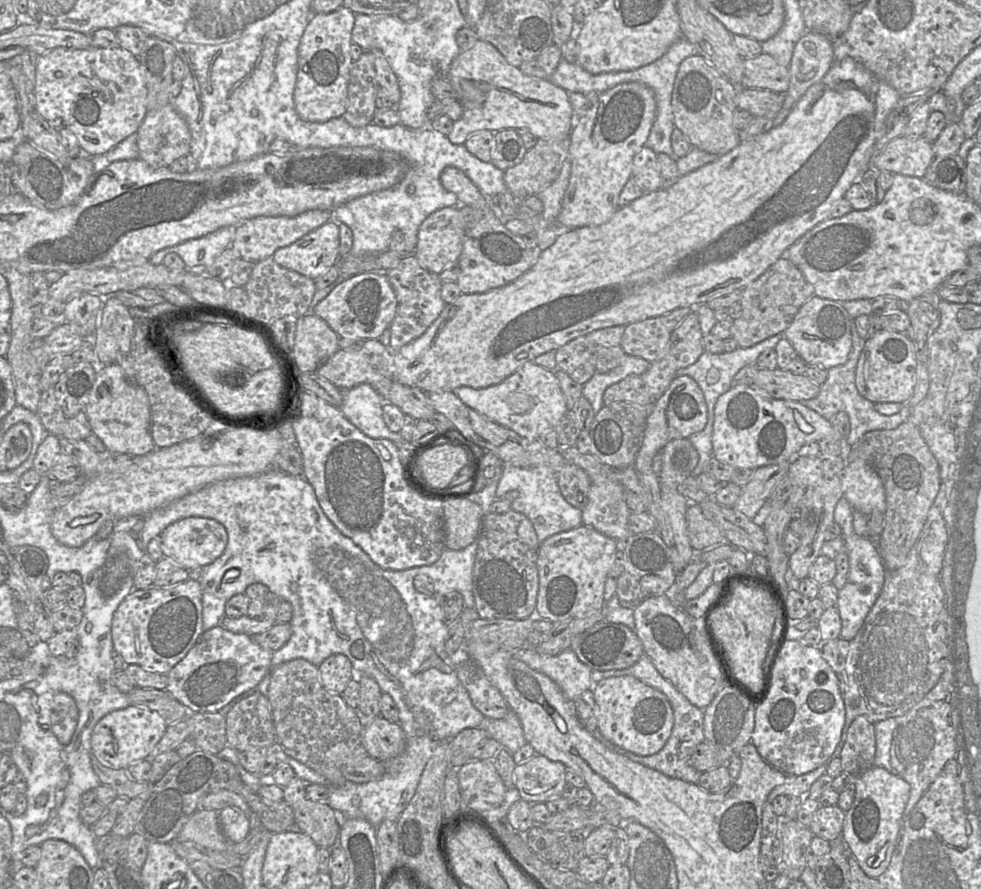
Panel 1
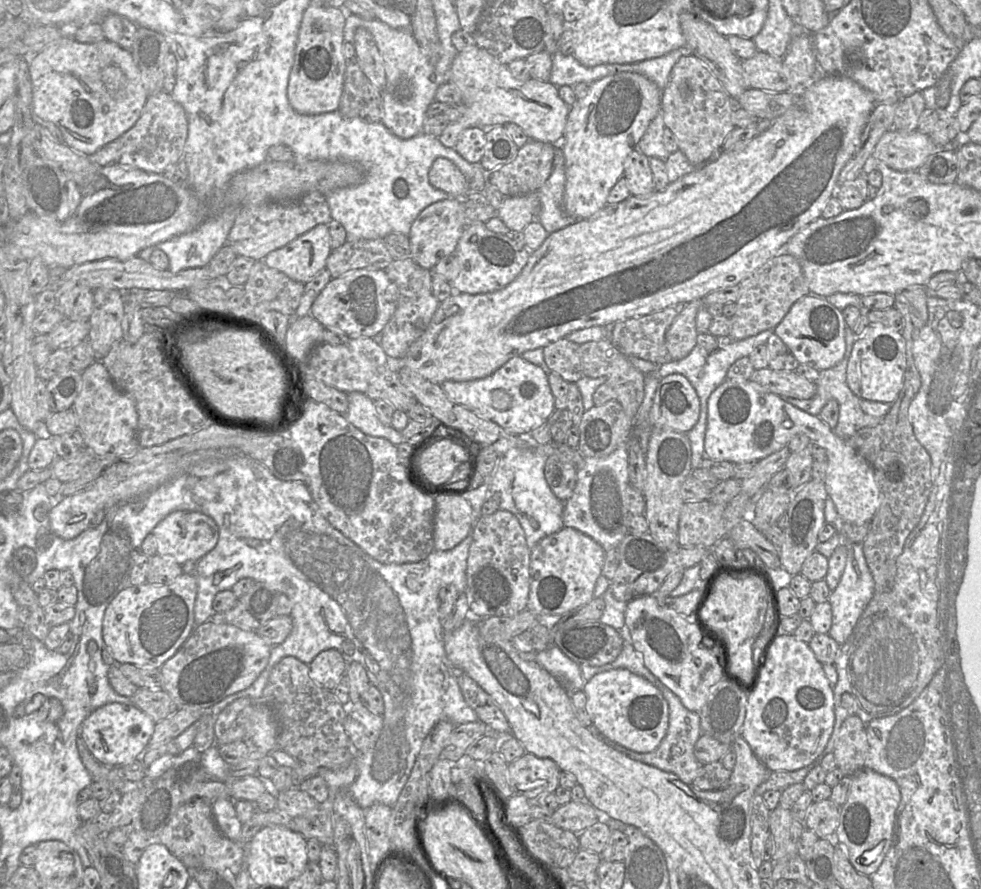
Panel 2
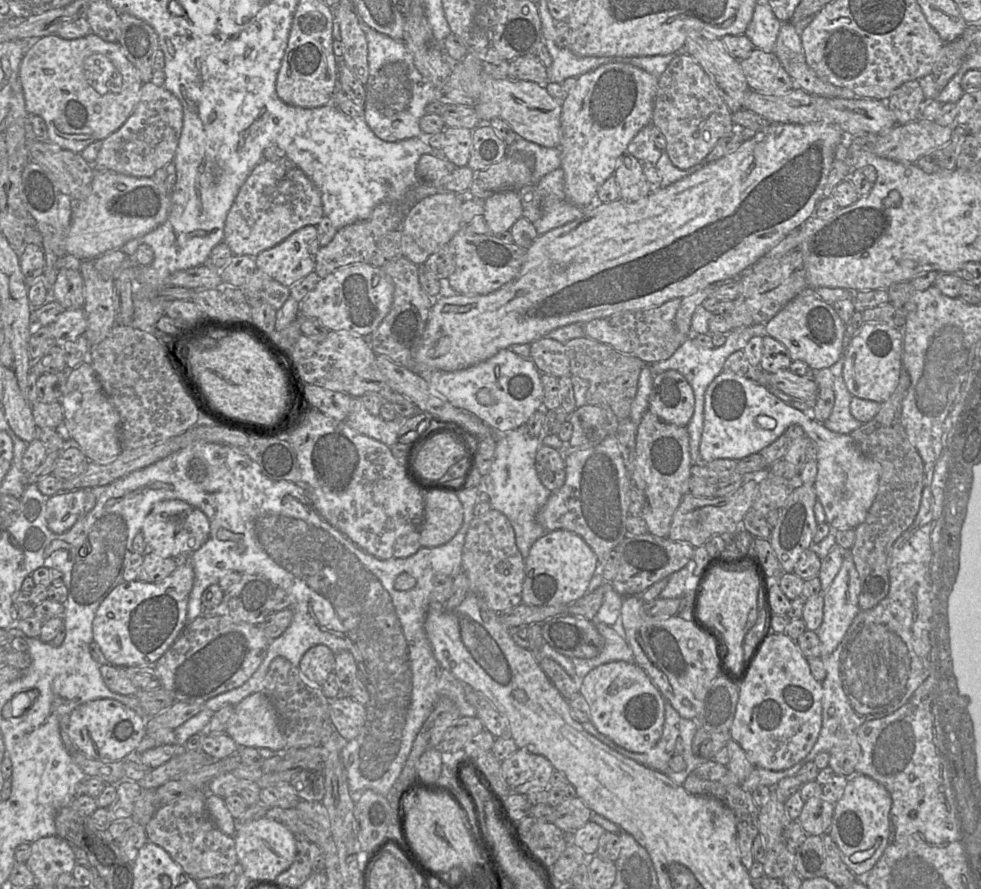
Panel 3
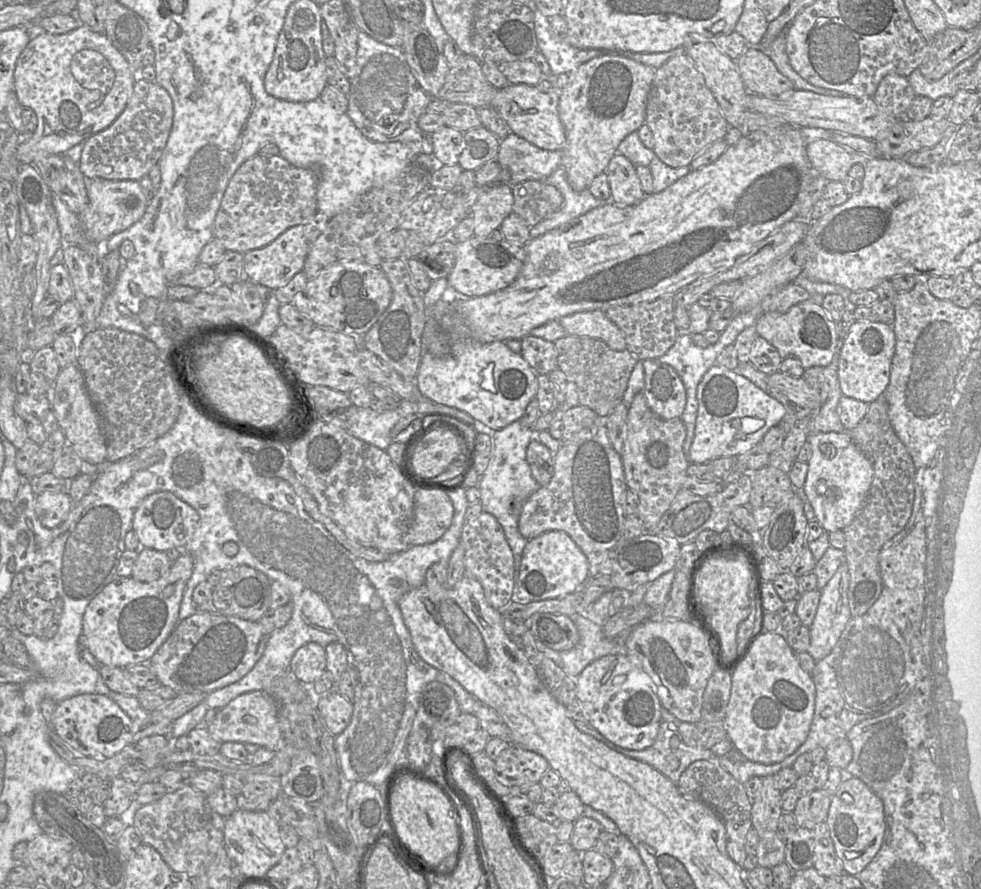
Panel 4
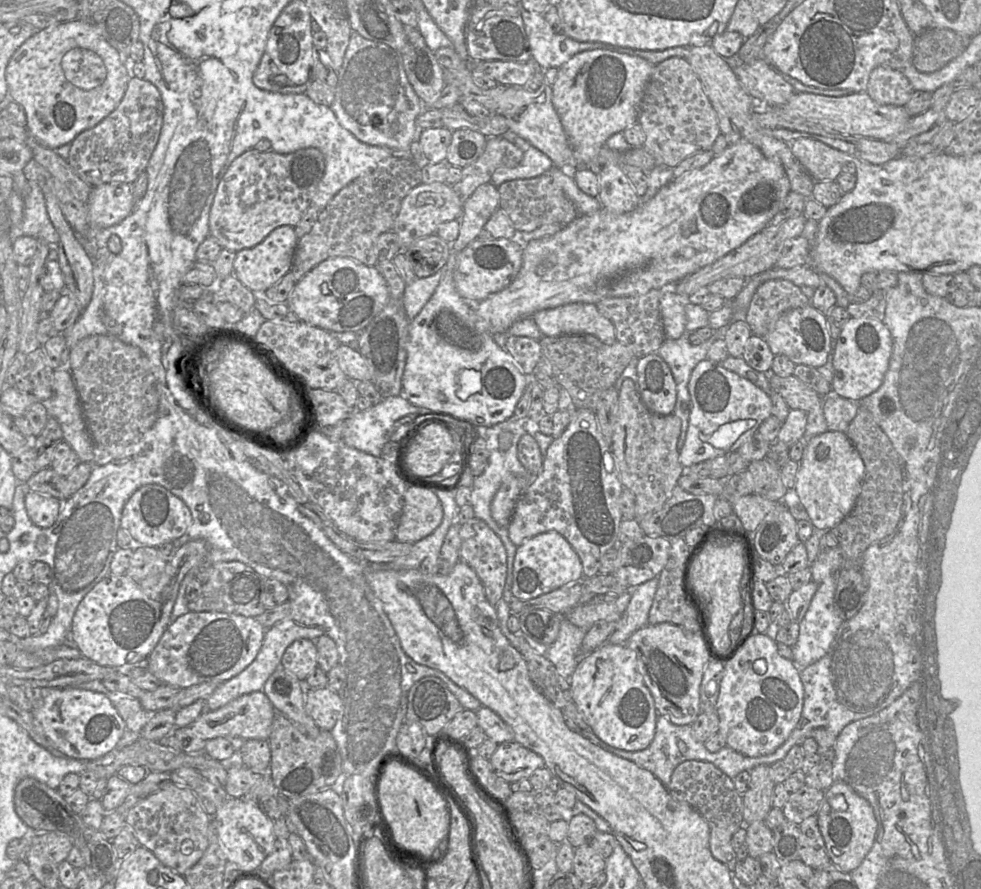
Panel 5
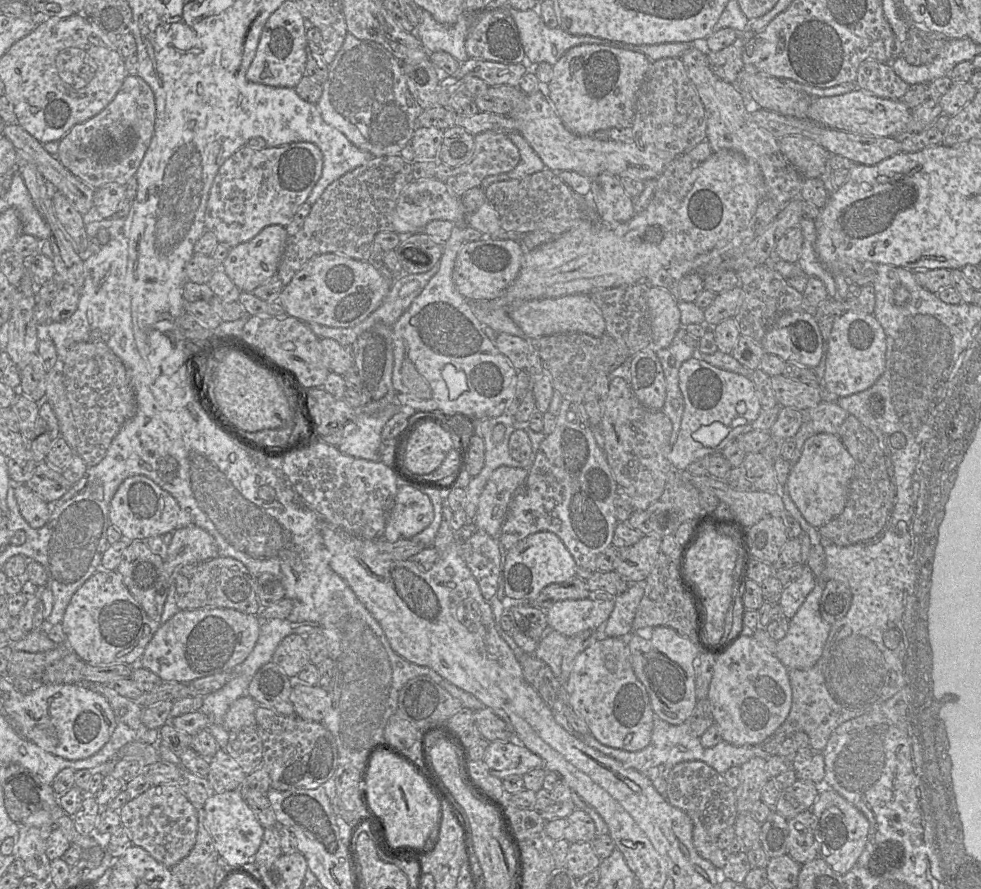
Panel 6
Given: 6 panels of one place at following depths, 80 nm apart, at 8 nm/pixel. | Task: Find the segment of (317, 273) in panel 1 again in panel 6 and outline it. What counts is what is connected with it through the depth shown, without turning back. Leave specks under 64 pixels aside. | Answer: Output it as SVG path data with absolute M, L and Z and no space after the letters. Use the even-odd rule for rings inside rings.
M267 226L251 240L230 248L221 269L241 292L252 293L254 289L277 275L287 239L288 234L284 226Z

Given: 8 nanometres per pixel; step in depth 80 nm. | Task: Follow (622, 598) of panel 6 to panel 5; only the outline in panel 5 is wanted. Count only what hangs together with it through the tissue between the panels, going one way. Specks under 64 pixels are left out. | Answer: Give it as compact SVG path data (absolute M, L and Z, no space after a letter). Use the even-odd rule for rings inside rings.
M653 578L633 589L629 604L608 643L626 644L629 637L648 624L648 615L657 590L658 579Z

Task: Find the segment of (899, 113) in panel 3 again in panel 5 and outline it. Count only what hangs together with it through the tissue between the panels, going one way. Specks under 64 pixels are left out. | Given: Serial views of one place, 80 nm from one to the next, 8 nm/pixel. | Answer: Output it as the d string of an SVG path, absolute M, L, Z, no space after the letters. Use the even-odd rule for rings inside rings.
M879 66L872 70L866 92L877 103L905 106L913 92L912 85L900 70Z

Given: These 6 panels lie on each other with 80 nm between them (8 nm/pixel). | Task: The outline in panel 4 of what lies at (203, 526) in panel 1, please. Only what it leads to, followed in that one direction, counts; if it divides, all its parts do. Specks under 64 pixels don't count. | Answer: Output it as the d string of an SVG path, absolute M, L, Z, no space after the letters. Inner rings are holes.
M159 491L147 496L136 508L132 530L137 534L141 547L166 552L172 548L185 547L198 522L199 514L192 506L171 492Z

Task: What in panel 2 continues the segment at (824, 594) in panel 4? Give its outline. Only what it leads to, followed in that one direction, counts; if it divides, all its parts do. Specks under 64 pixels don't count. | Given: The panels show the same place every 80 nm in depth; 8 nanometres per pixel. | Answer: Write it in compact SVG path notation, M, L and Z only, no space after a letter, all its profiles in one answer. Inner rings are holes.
M844 540L847 550L845 569L840 582L831 592L828 602L832 609L832 625L828 635L842 645L852 633L860 616L875 594L875 584L869 570L861 543L850 543Z

